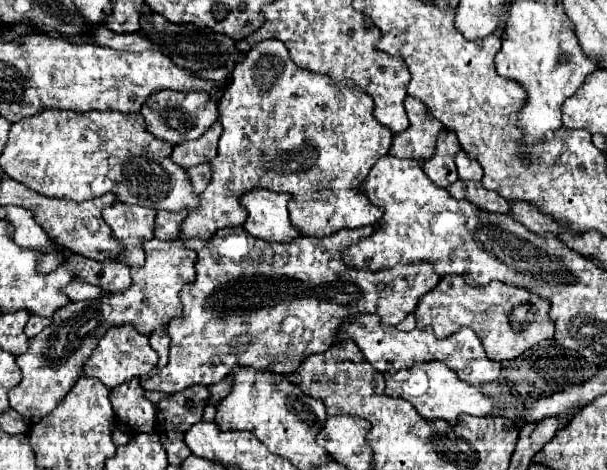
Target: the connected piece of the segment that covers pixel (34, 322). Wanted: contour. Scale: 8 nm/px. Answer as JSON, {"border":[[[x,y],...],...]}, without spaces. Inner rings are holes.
{"border":[[[31,314],[31,316],[29,316],[29,322],[27,322],[27,326],[25,326],[25,334],[27,334],[29,338],[33,338],[33,336],[37,336],[43,328],[47,328],[49,324],[51,324],[51,318],[43,318],[43,316]]]}

